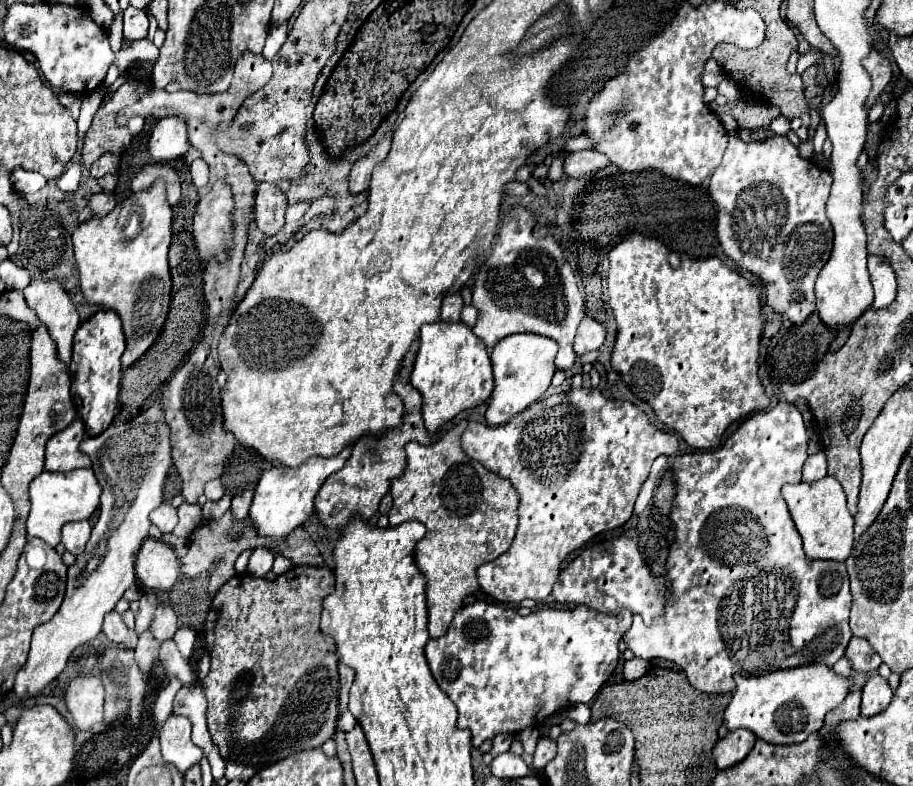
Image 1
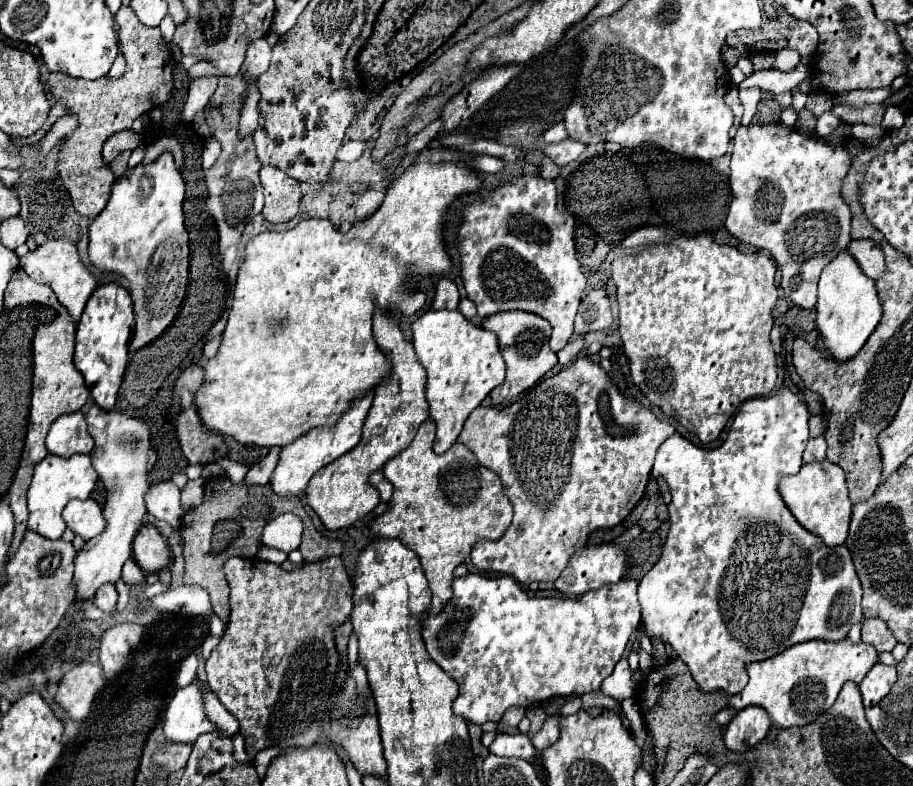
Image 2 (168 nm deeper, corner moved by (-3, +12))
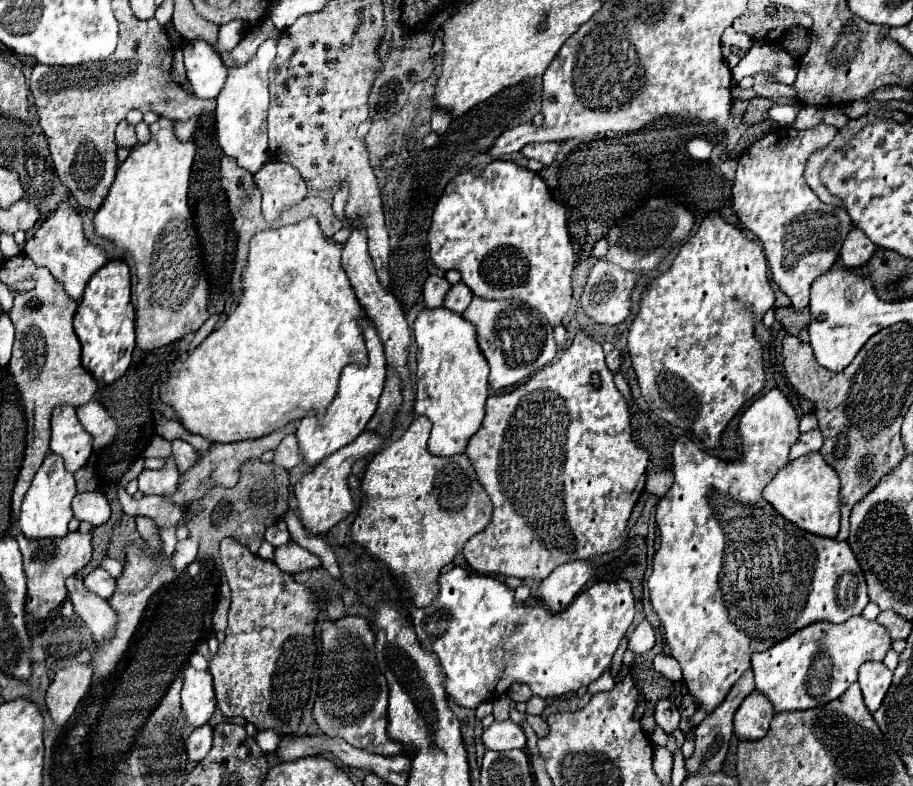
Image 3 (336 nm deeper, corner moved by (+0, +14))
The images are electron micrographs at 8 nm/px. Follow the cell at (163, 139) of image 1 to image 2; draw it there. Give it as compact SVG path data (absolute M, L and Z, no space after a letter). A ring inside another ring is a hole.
M199 76L199 80L193 80L189 86L189 96L185 102L185 108L181 112L181 120L185 124L191 124L193 116L207 106L209 98L213 96L217 88L217 76Z

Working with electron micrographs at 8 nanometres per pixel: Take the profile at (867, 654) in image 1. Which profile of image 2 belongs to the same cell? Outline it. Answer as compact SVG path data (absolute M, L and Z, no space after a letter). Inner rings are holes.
M871 618L863 622L863 640L873 644L879 652L891 652L897 644L897 638L887 630L887 624L881 618Z

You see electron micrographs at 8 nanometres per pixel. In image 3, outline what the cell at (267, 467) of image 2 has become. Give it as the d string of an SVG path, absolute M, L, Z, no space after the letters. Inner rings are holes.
M288 434L276 448L274 448L274 458L272 464L276 468L290 470L300 462L300 454L296 454L296 436Z

